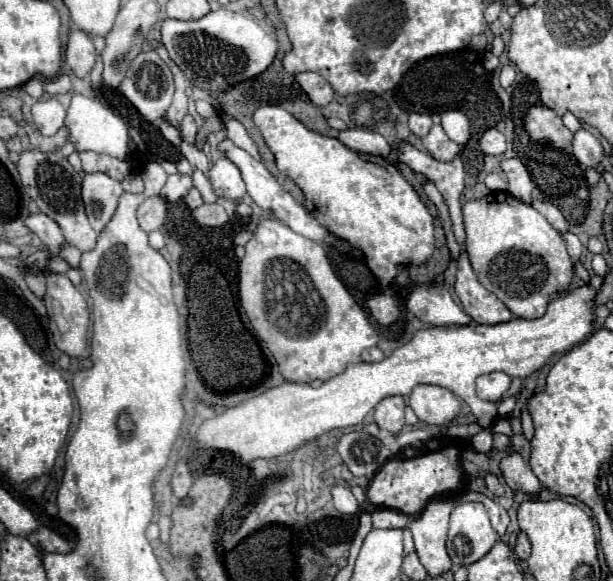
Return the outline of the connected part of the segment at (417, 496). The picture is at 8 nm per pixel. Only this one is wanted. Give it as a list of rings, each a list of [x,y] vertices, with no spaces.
[[[450,447],[448,451],[434,451],[414,459],[390,459],[376,473],[376,477],[368,485],[366,495],[374,505],[390,507],[406,515],[418,515],[430,499],[454,493],[462,487],[462,469],[458,457],[460,451],[456,447]]]

